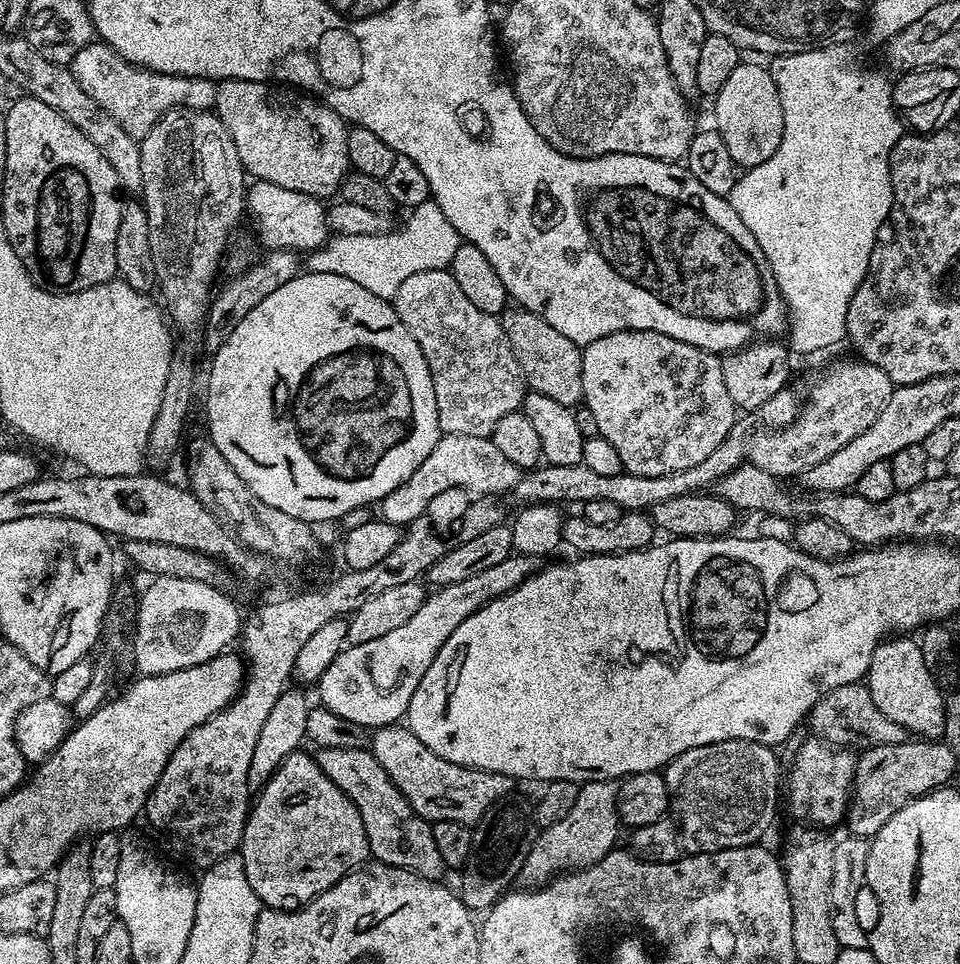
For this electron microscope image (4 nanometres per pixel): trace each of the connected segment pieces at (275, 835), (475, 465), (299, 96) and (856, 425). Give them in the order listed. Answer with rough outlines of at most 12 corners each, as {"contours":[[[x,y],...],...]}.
{"contours":[[[301,750],[259,789],[238,854],[294,912],[370,856],[354,802]],[[444,434],[380,501],[406,526],[455,488],[511,493],[521,468],[491,438]],[[221,80],[249,177],[335,197],[349,125],[315,96]],[[844,360],[793,424],[751,437],[747,463],[799,477],[858,438],[890,398],[881,368]]]}

